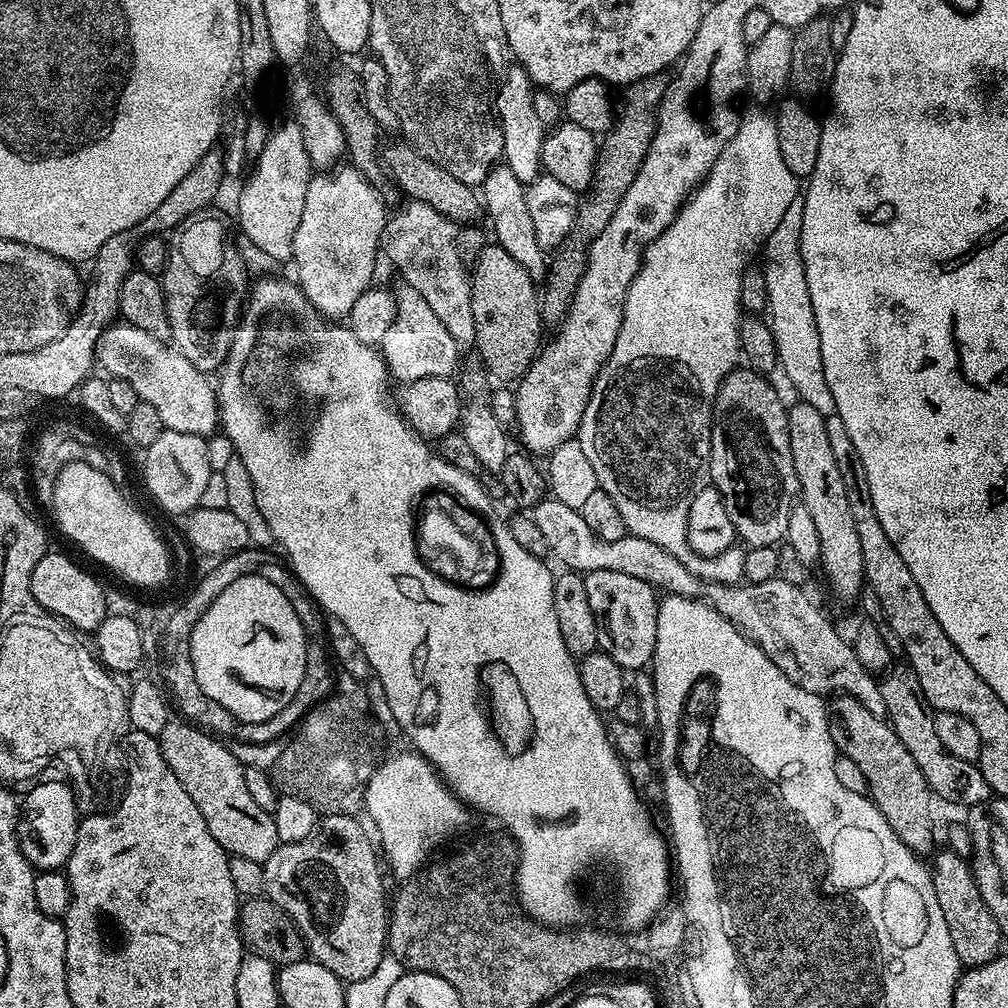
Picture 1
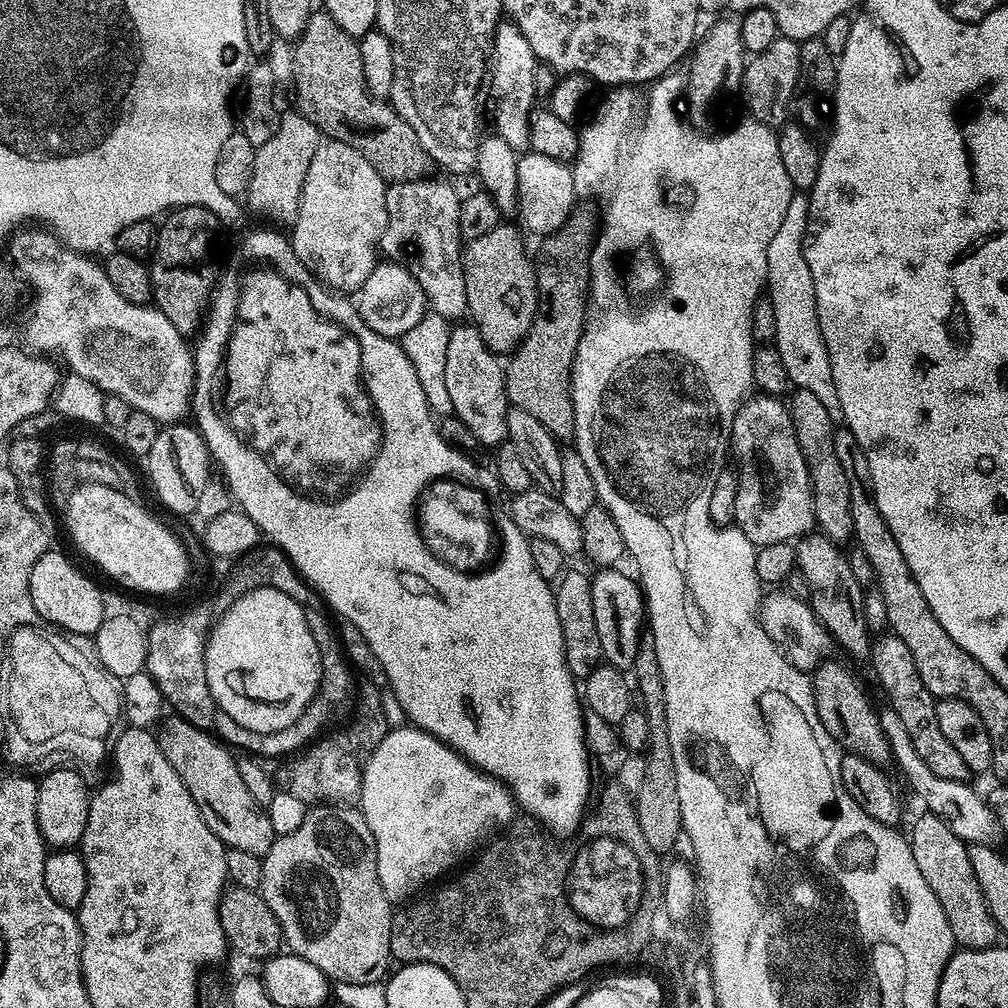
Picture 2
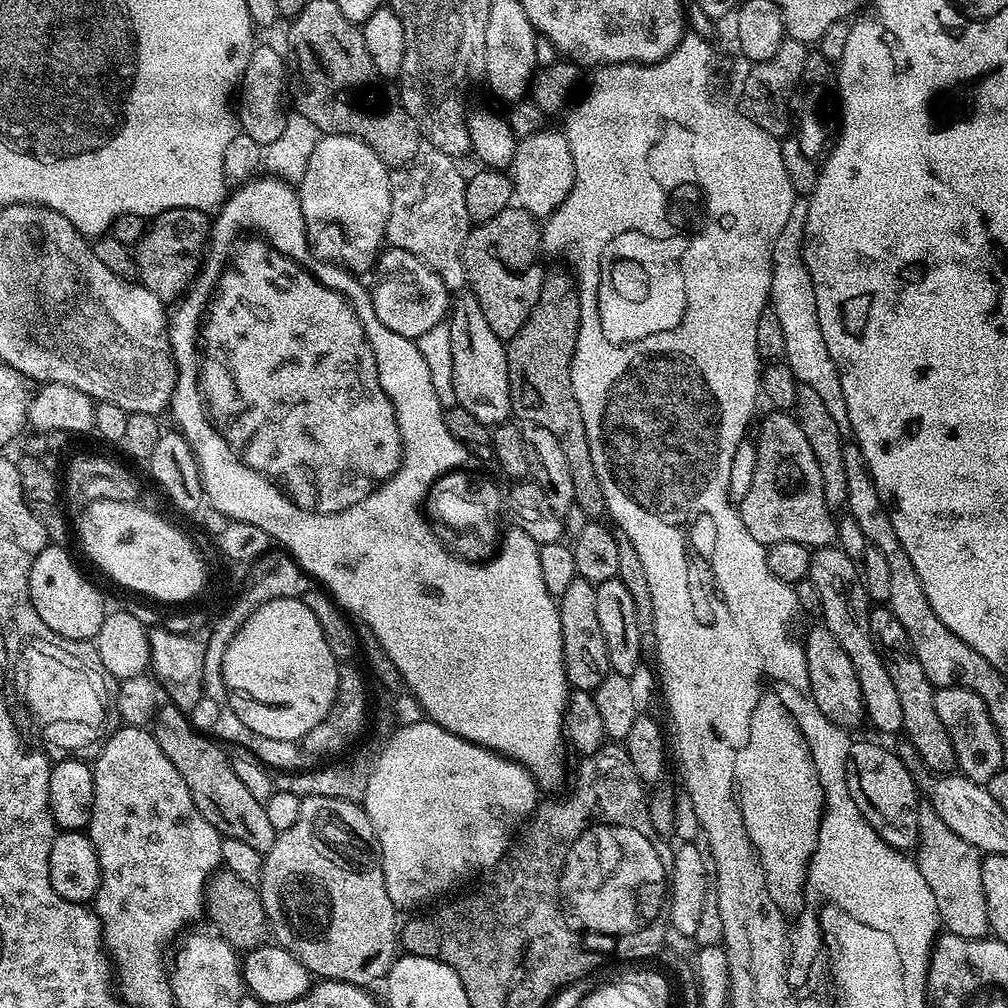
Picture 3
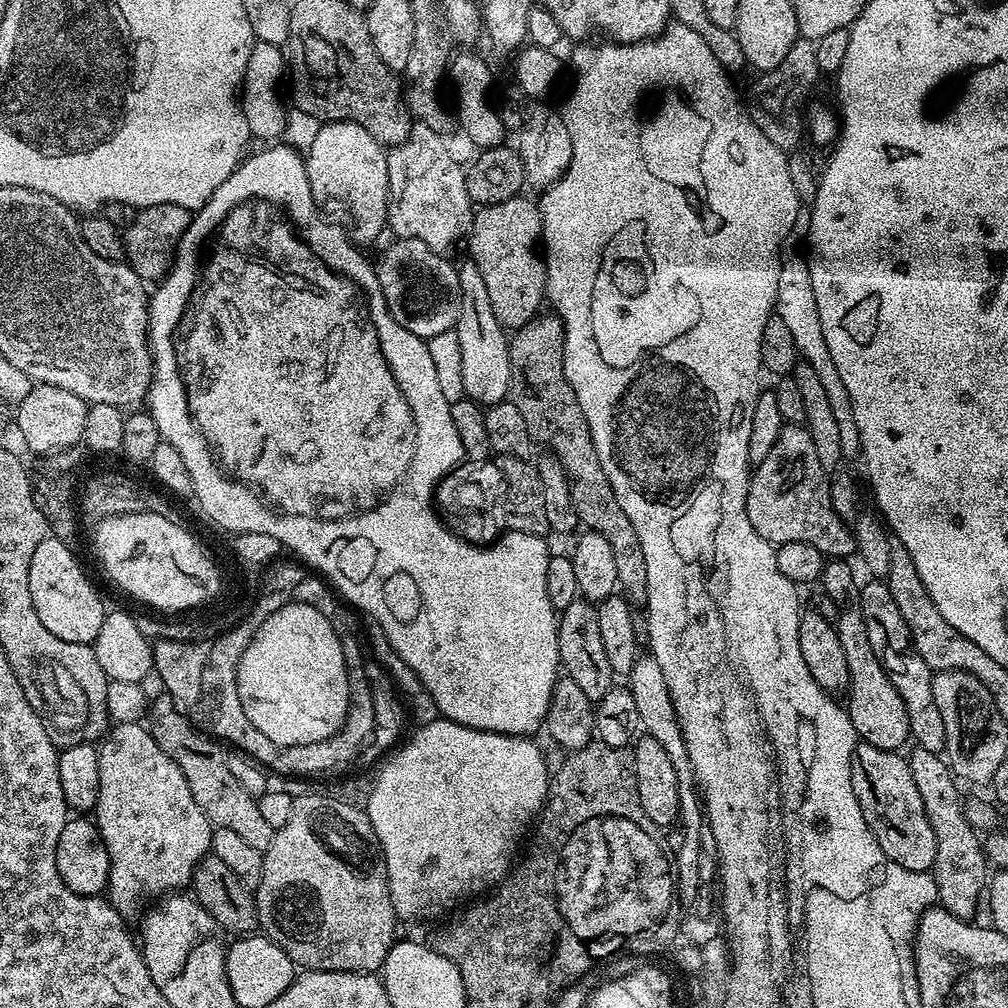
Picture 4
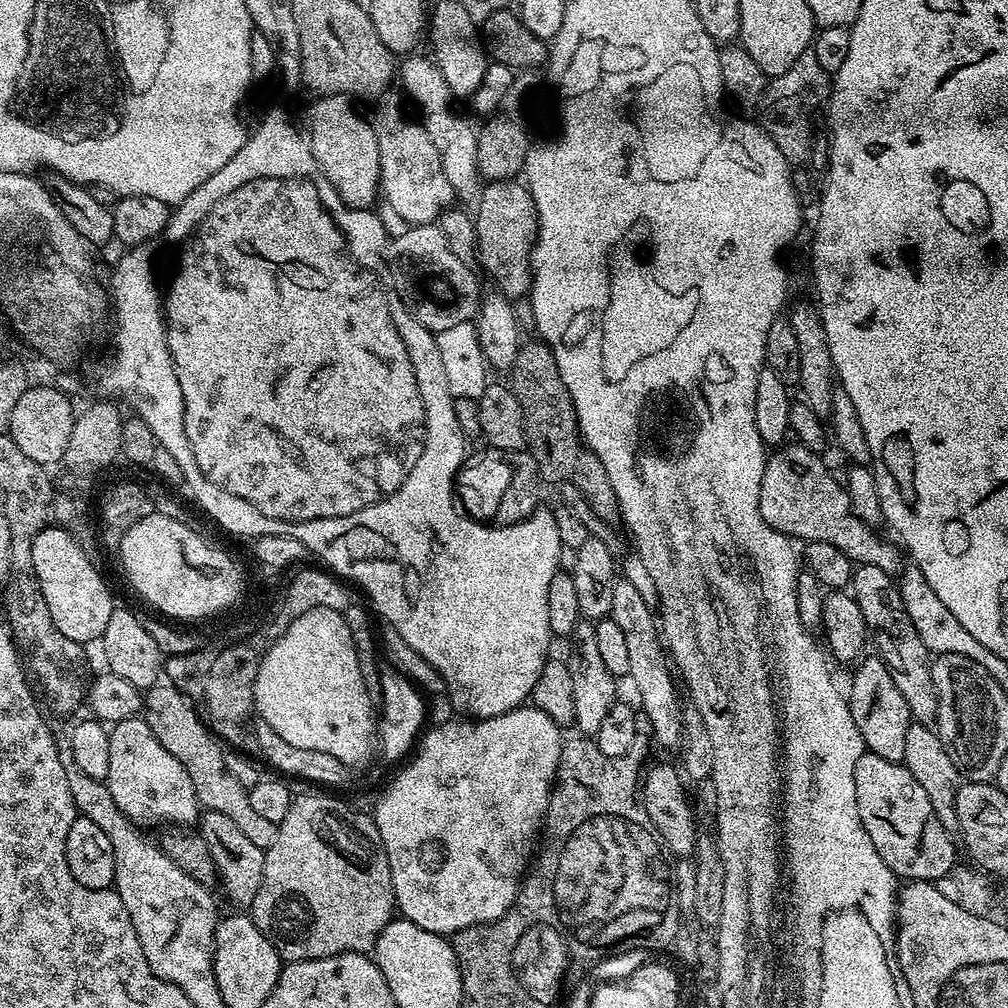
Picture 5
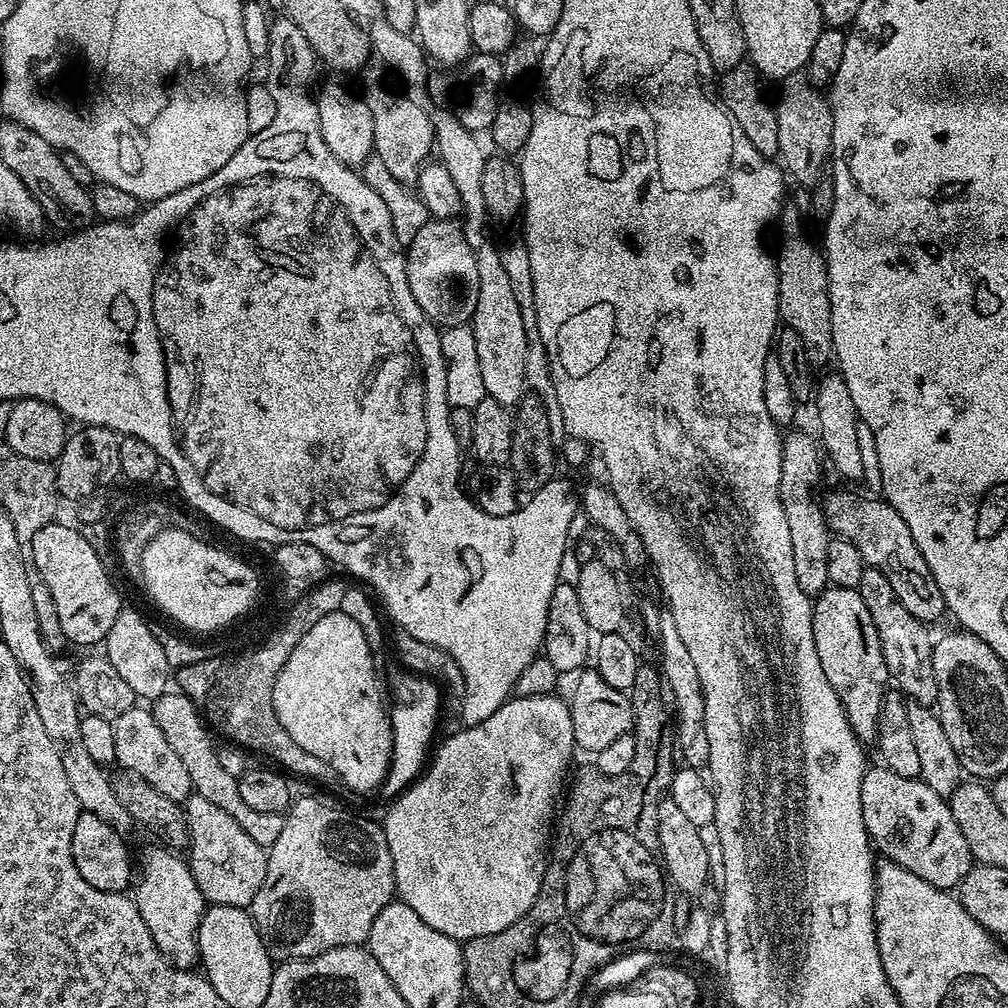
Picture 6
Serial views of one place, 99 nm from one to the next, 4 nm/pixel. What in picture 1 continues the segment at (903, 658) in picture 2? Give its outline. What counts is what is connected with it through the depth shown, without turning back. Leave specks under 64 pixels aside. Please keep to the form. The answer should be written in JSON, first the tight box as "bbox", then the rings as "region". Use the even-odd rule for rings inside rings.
{"bbox":[880,666,993,806],"region":[[[907,666],[893,667],[883,673],[880,680],[882,699],[886,701],[886,717],[892,729],[898,734],[902,746],[910,750],[914,762],[918,762],[918,770],[922,770],[922,778],[926,778],[928,788],[937,797],[940,796],[950,803],[971,806],[993,799],[992,787],[986,782],[979,763],[954,758],[942,741],[938,738],[938,730],[934,730],[934,715],[928,707],[926,698],[922,694],[922,686],[918,682],[918,674]]]}

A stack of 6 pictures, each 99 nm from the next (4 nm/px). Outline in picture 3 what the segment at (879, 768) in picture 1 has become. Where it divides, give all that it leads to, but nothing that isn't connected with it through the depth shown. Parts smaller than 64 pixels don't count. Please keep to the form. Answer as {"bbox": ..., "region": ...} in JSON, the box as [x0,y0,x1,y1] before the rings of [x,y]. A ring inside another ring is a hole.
{"bbox":[802,626,866,730],"region":[[[817,626],[809,630],[808,637],[803,637],[802,644],[810,690],[818,710],[822,710],[822,714],[826,714],[830,722],[845,730],[853,730],[860,723],[863,725],[866,717],[862,686],[858,686],[858,674],[854,674],[854,666],[850,663],[846,650],[838,646],[838,638],[834,638],[828,628]]]}

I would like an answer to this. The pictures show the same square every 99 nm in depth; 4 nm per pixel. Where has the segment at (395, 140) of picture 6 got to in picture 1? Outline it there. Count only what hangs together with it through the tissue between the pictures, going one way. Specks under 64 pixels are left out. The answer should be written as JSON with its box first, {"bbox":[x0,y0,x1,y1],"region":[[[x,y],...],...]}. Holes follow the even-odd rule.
{"bbox":[382,200,476,349],"region":[[[408,200],[397,210],[396,213],[387,217],[382,237],[382,248],[388,251],[388,260],[404,275],[403,283],[409,288],[418,290],[422,298],[426,298],[426,303],[430,305],[430,310],[434,310],[434,315],[442,326],[446,326],[450,338],[454,338],[457,349],[471,349],[476,343],[474,334],[474,309],[470,306],[470,294],[472,293],[472,282],[470,272],[466,265],[458,258],[456,249],[456,234],[458,228],[451,220],[448,220],[434,206],[426,202]]]}

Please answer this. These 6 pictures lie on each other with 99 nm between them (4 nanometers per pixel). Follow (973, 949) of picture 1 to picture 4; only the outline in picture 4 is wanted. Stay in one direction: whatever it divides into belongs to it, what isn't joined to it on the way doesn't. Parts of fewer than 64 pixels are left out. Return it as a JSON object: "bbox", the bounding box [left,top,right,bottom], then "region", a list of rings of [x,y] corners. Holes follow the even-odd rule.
{"bbox":[907,747,990,922],"region":[[[913,747],[912,756],[907,757],[910,774],[914,774],[914,786],[922,794],[922,806],[926,806],[926,818],[930,818],[930,830],[934,830],[936,857],[931,873],[936,879],[936,898],[939,907],[944,908],[959,920],[968,922],[973,919],[976,907],[981,907],[986,885],[990,880],[990,865],[984,854],[984,845],[977,829],[972,828],[964,817],[965,803],[960,800],[956,789],[957,777],[948,766],[948,761],[939,752]]]}

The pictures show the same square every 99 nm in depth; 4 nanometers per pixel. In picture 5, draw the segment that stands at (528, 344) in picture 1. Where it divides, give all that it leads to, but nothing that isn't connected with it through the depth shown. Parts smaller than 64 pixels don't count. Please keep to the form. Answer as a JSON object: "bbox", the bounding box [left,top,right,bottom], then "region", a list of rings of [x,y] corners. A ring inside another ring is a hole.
{"bbox":[474,179,540,302],"region":[[[519,179],[494,180],[483,185],[476,206],[474,223],[479,267],[492,275],[495,291],[512,302],[527,297],[532,291],[532,250],[540,231],[531,190]]]}

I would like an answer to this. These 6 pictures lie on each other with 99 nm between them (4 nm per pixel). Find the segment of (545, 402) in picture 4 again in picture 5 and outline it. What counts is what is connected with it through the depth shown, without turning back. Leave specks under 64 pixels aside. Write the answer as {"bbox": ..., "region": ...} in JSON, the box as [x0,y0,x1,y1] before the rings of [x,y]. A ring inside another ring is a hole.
{"bbox":[510,342,620,523],"region":[[[543,342],[536,343],[521,343],[516,361],[510,369],[510,387],[524,412],[526,451],[534,458],[534,462],[538,462],[541,481],[568,480],[572,476],[585,502],[602,523],[619,521],[620,503],[614,494],[614,486],[610,486],[606,466],[582,443],[574,402],[570,398],[570,390],[566,390],[566,382],[562,382],[558,374],[552,349]]]}

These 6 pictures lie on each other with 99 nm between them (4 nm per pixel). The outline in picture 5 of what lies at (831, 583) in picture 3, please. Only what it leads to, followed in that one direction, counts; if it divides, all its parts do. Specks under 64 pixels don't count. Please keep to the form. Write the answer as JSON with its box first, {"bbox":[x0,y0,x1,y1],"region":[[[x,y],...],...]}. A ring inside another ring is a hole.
{"bbox":[846,655,914,763],"region":[[[865,655],[855,668],[852,685],[846,688],[846,699],[865,749],[878,754],[878,758],[886,758],[886,762],[901,763],[906,754],[906,730],[914,722],[906,698],[902,698],[898,686],[894,686],[894,678],[879,655]]]}

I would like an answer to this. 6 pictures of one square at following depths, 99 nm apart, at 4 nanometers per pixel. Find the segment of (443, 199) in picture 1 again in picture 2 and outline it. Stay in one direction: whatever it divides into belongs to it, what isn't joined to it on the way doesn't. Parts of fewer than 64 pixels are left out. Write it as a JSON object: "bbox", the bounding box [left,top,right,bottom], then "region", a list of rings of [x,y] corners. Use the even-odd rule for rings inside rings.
{"bbox":[292,10,430,184],"region":[[[323,10],[313,11],[306,22],[305,29],[302,30],[300,36],[295,41],[296,49],[292,52],[292,72],[296,75],[296,104],[295,107],[299,113],[304,115],[317,127],[317,130],[329,140],[337,140],[346,146],[354,146],[354,150],[358,150],[358,154],[362,154],[362,158],[366,158],[366,162],[370,162],[370,166],[374,166],[374,170],[378,170],[378,174],[388,184],[401,184],[407,180],[423,180],[429,175],[430,161],[426,150],[422,146],[422,142],[418,142],[418,134],[414,134],[414,126],[410,126],[410,122],[406,122],[406,118],[402,118],[392,107],[387,99],[377,98],[369,92],[366,86],[366,78],[362,74],[362,54],[360,53],[360,45],[357,37],[346,34],[346,30],[342,30],[342,26],[338,26],[338,22],[334,22],[334,18],[330,18],[330,14]]]}

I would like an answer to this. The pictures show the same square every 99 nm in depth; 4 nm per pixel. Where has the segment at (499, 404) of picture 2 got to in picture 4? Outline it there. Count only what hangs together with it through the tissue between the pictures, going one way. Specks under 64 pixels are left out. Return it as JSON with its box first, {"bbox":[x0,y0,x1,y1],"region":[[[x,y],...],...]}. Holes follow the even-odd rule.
{"bbox":[454,258,510,406],"region":[[[464,258],[458,264],[458,282],[460,283],[460,313],[456,319],[454,331],[462,346],[462,386],[465,397],[475,400],[481,406],[491,406],[508,396],[510,386],[510,354],[508,353],[509,333],[498,322],[490,306],[490,294],[486,291],[486,282],[478,274],[478,266],[471,258]]]}

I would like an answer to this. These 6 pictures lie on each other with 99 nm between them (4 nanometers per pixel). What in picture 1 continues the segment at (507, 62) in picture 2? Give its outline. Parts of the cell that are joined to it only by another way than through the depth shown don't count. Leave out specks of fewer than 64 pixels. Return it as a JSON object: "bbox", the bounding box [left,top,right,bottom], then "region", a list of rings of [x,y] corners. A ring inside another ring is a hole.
{"bbox":[494,65,546,185],"region":[[[511,65],[499,85],[494,103],[494,112],[500,128],[503,130],[503,163],[510,166],[514,175],[524,185],[529,185],[541,175],[541,148],[546,135],[546,125],[535,113],[533,91],[534,85],[524,68]]]}

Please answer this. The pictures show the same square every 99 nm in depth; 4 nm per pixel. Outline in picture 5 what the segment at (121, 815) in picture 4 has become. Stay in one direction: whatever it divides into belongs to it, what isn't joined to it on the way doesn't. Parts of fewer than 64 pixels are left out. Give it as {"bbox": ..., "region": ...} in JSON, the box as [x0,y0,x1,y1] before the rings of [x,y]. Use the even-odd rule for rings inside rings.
{"bbox":[106,718,202,826],"region":[[[143,718],[111,725],[108,737],[110,774],[106,783],[110,798],[114,798],[114,806],[118,806],[128,820],[137,826],[192,826],[197,823],[202,809],[194,794],[190,774],[186,774],[182,762],[178,762],[178,758],[174,758],[158,738],[154,738],[154,730],[150,730]]]}

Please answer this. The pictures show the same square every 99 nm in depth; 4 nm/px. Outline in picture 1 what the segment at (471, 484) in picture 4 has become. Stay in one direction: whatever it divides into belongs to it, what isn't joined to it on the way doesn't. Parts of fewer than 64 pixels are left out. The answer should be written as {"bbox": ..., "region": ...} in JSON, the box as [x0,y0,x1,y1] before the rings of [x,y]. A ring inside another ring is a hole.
{"bbox":[414,492,500,589],"region":[[[429,492],[427,495],[423,497],[422,505],[424,504],[424,509],[419,509],[418,519],[414,524],[414,531],[416,533],[416,552],[420,555],[420,561],[424,563],[424,565],[430,569],[434,574],[438,574],[442,579],[448,580],[451,584],[456,584],[459,588],[474,588],[474,589],[482,589],[488,587],[489,584],[492,583],[493,580],[496,579],[499,571],[500,571],[500,555],[498,554],[498,550],[494,546],[494,538],[490,534],[490,530],[488,529],[488,520],[485,517],[481,516],[479,512],[475,512],[474,510],[470,510],[466,505],[462,502],[458,502],[453,498],[453,496],[449,492]]]}

